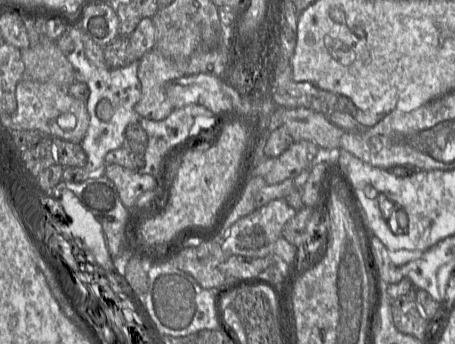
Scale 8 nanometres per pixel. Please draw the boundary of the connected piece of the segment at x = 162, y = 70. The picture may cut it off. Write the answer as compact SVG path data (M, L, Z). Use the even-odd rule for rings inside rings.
M153 49L138 61L137 76L141 96L134 106L135 112L147 119L160 121L167 118L173 106L166 95L166 86L171 81L184 77L179 66Z

